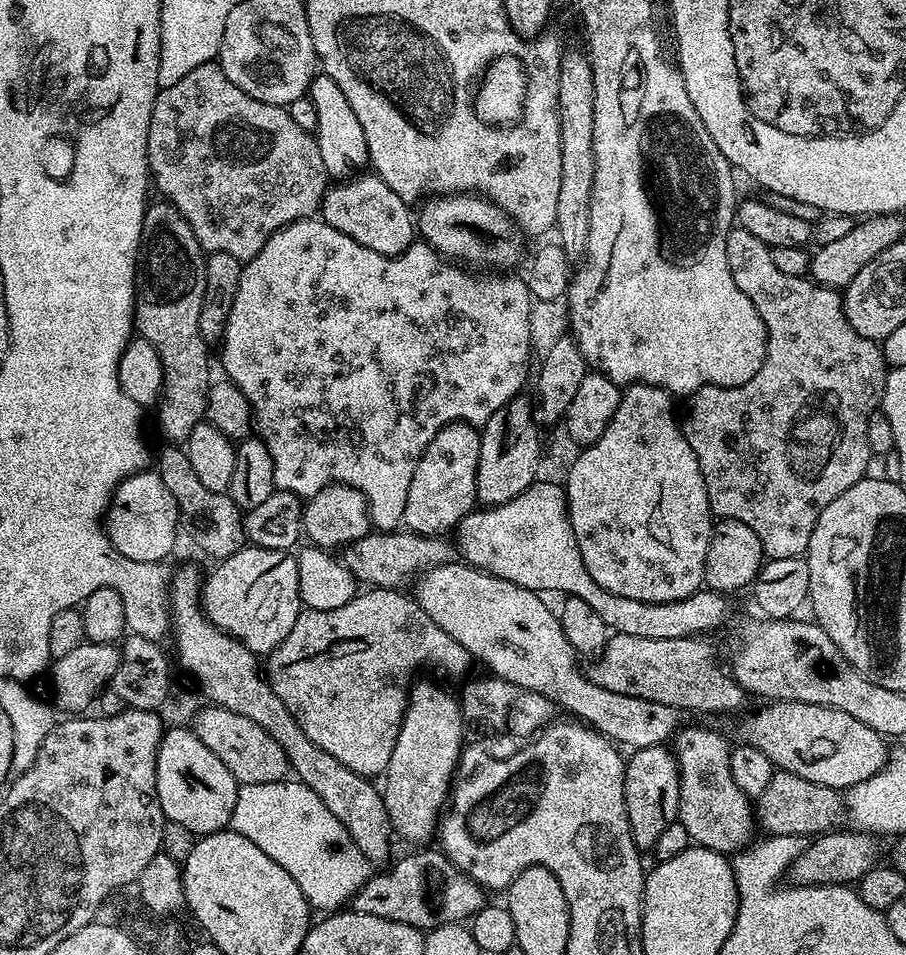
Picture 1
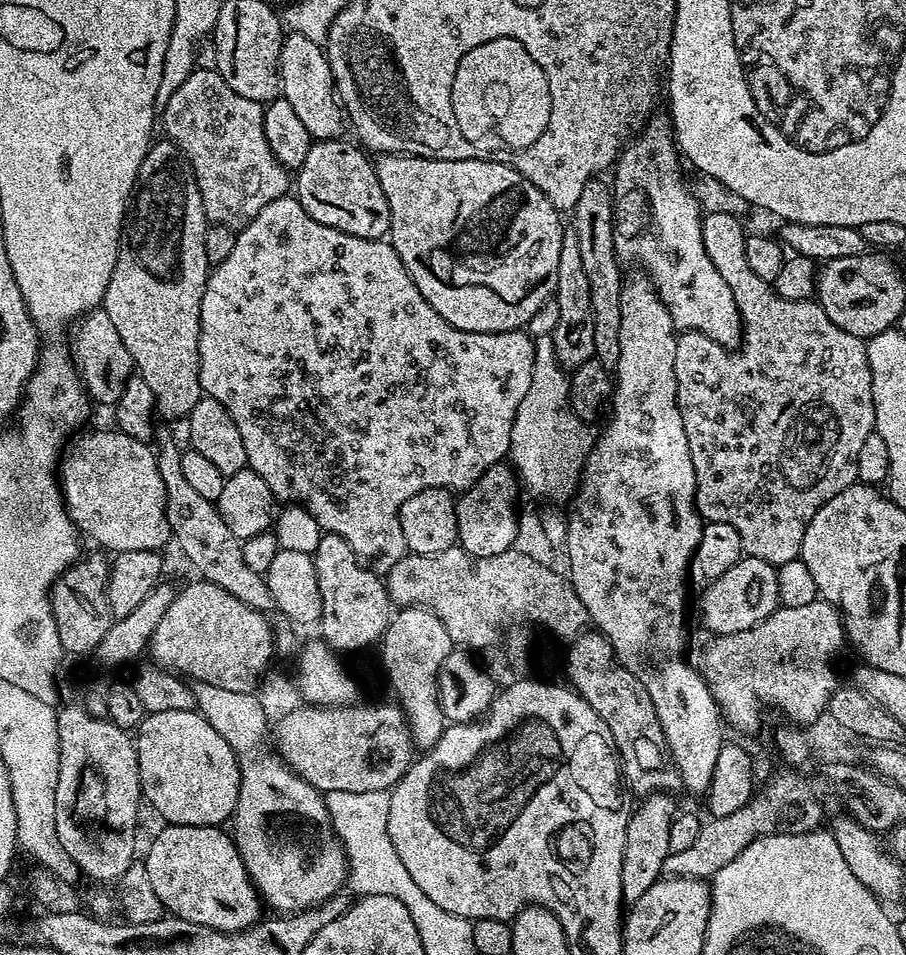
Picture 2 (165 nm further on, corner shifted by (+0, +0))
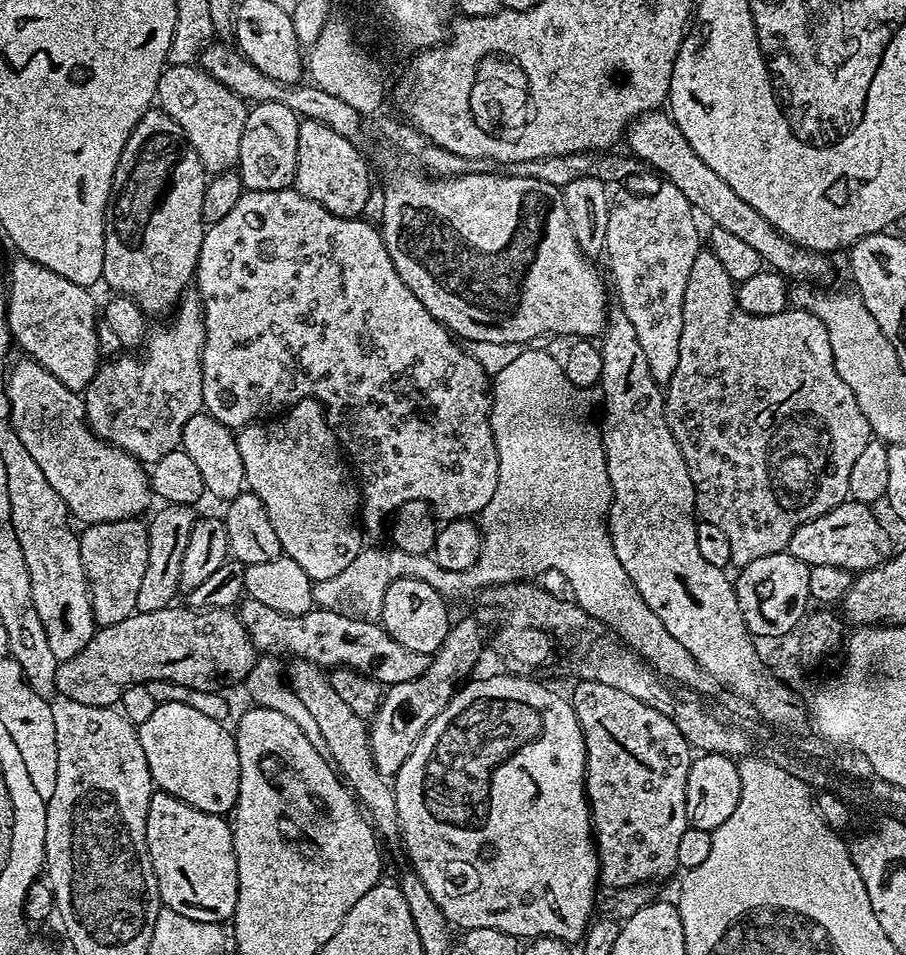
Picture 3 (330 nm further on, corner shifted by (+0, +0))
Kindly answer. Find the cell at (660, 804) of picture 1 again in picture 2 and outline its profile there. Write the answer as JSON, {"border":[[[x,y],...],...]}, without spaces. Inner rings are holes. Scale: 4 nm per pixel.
{"border":[[[653,792],[639,801],[640,809],[637,812],[635,809],[629,815],[626,826],[626,850],[622,858],[622,894],[625,905],[636,904],[638,898],[642,898],[642,894],[646,894],[646,890],[650,890],[650,886],[654,886],[654,882],[664,876],[664,863],[672,852],[670,850],[670,822],[678,811],[678,805],[672,799],[669,793]]]}

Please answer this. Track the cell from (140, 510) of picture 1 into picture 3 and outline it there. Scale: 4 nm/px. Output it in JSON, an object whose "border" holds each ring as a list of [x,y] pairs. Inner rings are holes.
{"border":[[[23,359],[15,361],[6,376],[12,425],[22,438],[22,446],[30,450],[46,474],[46,482],[58,490],[58,498],[66,502],[69,513],[80,519],[81,525],[139,517],[150,501],[150,476],[145,465],[92,432],[84,418],[81,393],[62,386],[38,362]]]}

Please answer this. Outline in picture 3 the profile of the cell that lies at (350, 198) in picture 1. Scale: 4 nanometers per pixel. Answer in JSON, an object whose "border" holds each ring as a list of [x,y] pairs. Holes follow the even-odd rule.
{"border":[[[301,119],[298,130],[298,166],[296,167],[296,191],[318,202],[330,214],[356,218],[372,196],[372,176],[362,153],[353,141],[342,134],[322,126],[317,120]]]}

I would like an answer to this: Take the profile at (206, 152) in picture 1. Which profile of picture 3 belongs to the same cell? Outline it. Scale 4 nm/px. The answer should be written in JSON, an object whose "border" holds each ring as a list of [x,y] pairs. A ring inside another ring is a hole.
{"border":[[[195,63],[165,67],[158,78],[156,100],[162,111],[174,118],[174,122],[178,122],[187,134],[205,173],[226,173],[239,165],[242,130],[246,126],[249,105],[218,83],[203,67]]]}

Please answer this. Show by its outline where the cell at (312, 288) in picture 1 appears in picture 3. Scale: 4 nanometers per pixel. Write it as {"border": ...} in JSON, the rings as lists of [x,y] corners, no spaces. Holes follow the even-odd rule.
{"border":[[[295,187],[266,192],[244,190],[234,210],[226,218],[207,225],[202,238],[202,250],[198,254],[194,284],[200,287],[198,299],[204,307],[206,330],[202,350],[203,411],[218,418],[218,422],[227,428],[239,430],[250,424],[267,421],[291,408],[299,400],[317,400],[328,416],[328,424],[334,430],[347,463],[358,477],[362,501],[360,515],[363,527],[369,533],[378,531],[383,524],[385,527],[386,518],[391,517],[406,502],[431,504],[433,513],[441,521],[447,522],[479,517],[486,502],[494,498],[494,490],[498,490],[498,449],[494,442],[490,415],[490,376],[484,373],[483,366],[470,353],[459,348],[461,345],[454,339],[453,333],[436,321],[430,310],[426,310],[426,306],[414,298],[410,286],[398,278],[398,270],[394,270],[394,262],[386,250],[384,237],[375,223],[367,224],[364,218],[330,214],[330,210],[318,206],[318,202],[306,198]]]}

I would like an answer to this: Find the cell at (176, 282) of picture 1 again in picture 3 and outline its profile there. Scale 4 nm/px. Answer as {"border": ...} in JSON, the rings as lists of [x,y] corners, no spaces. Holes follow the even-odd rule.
{"border":[[[149,110],[147,114],[140,119],[138,126],[134,126],[134,130],[130,134],[130,138],[126,142],[126,146],[122,150],[122,158],[118,158],[118,166],[114,170],[114,178],[112,179],[112,194],[110,197],[110,211],[106,216],[104,226],[104,253],[102,254],[102,280],[108,283],[115,295],[130,298],[139,306],[145,317],[160,316],[163,312],[171,313],[173,309],[179,305],[184,292],[193,283],[196,267],[198,266],[198,254],[202,250],[202,238],[206,231],[206,223],[202,214],[203,194],[206,185],[206,173],[202,162],[198,158],[198,154],[194,150],[194,146],[188,140],[188,136],[178,126],[178,122],[174,122],[174,118],[170,118],[162,110]]]}

